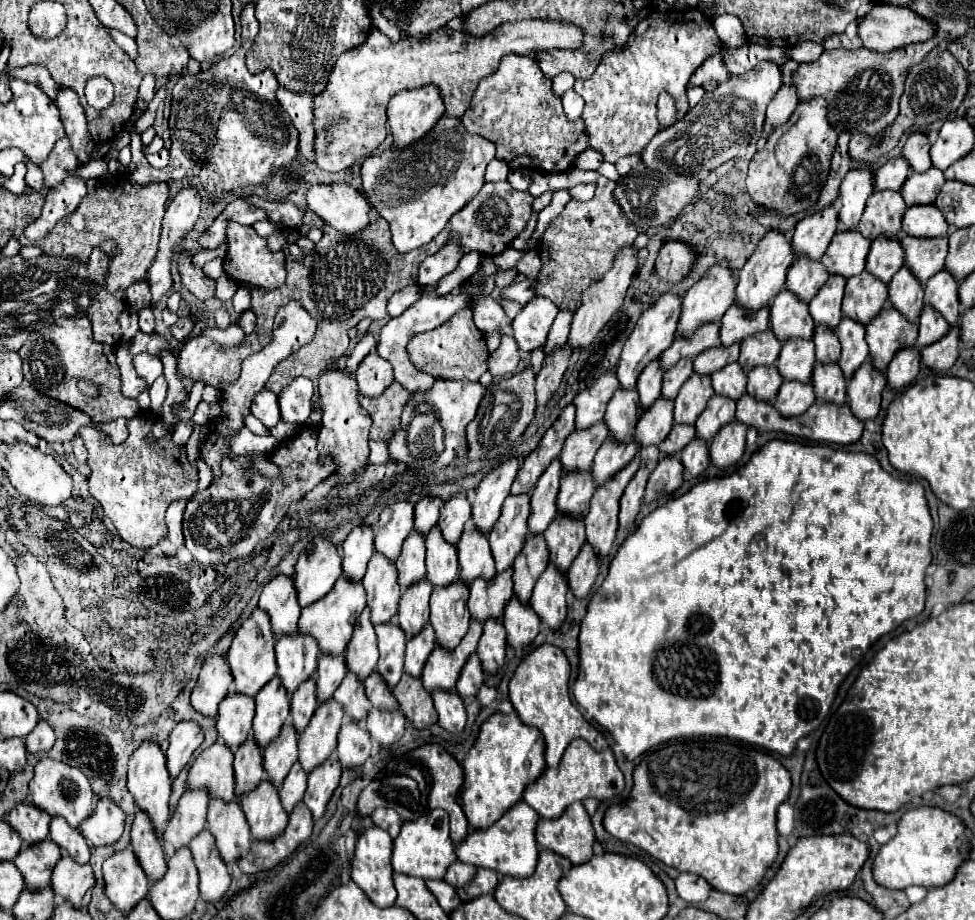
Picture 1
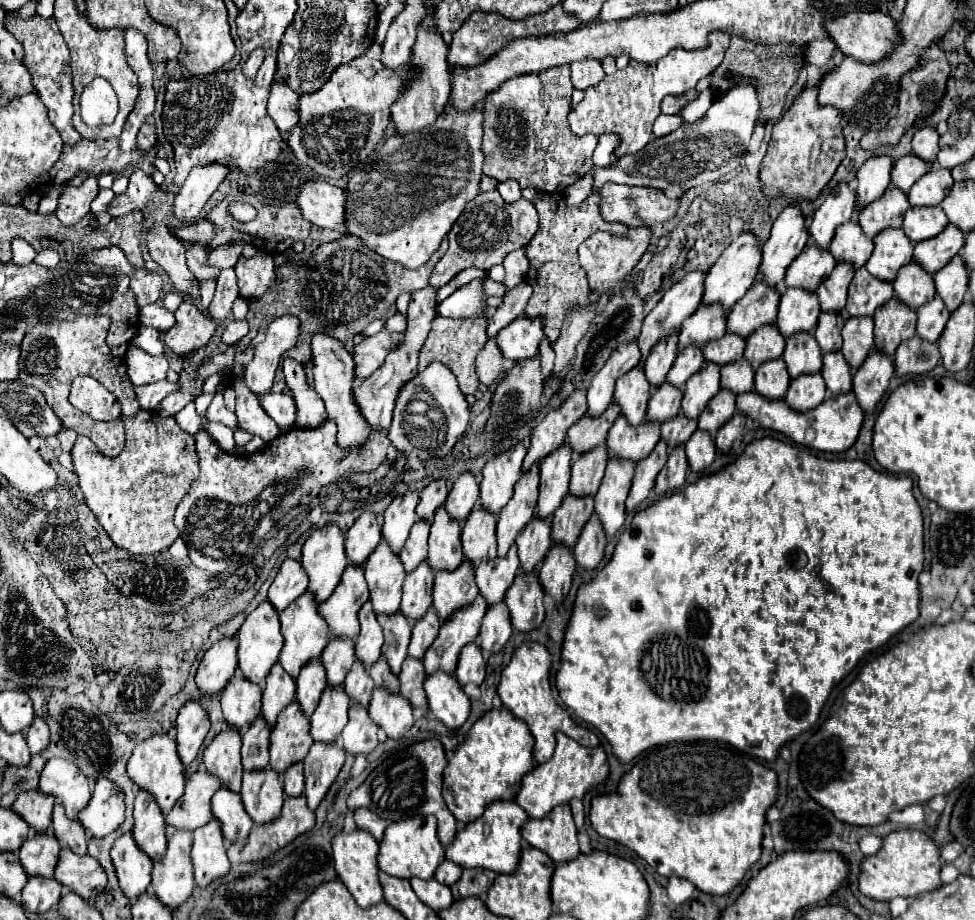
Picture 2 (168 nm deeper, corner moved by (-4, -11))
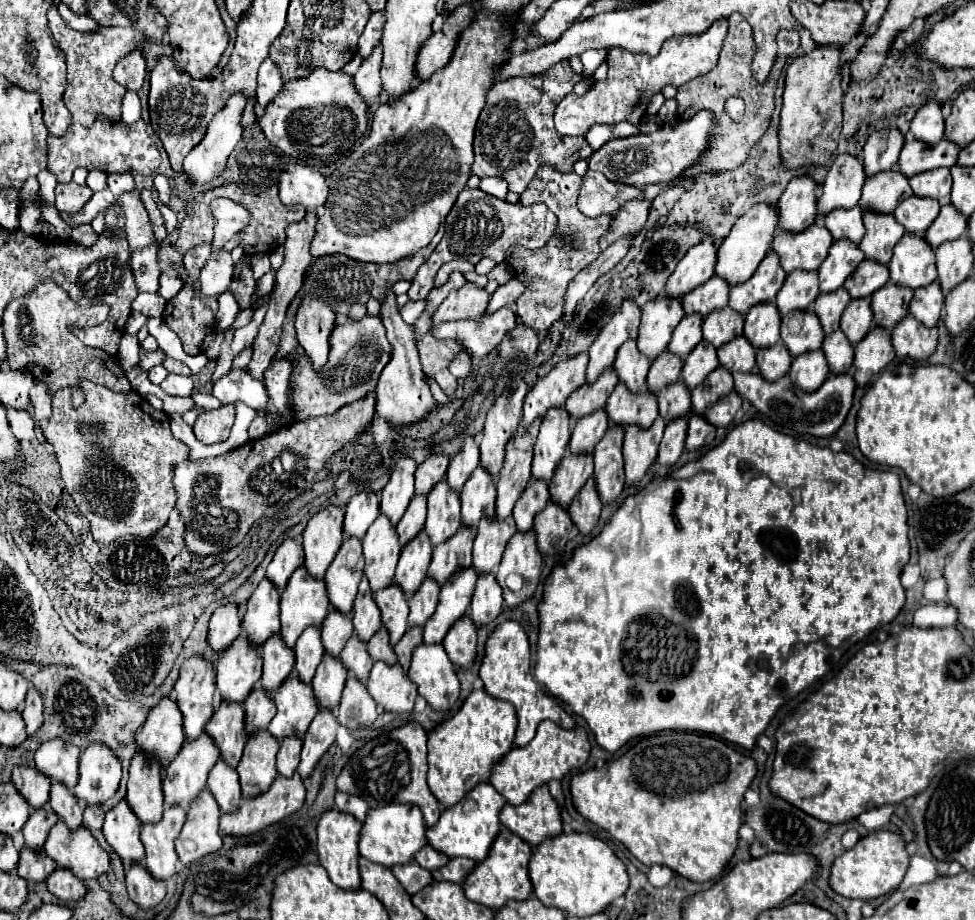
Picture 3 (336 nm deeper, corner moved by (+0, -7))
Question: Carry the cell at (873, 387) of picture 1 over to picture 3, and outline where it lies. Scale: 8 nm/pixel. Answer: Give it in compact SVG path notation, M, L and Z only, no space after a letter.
M874 326L862 342L854 348L854 380L858 386L866 386L876 374L880 374L894 360L894 348L890 332Z

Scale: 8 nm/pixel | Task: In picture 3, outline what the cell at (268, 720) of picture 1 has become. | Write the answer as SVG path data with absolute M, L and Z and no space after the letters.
M276 634L266 640L266 644L262 646L262 654L264 654L262 656L264 666L262 666L260 686L268 694L272 694L274 690L278 690L278 686L282 686L282 682L294 670L294 652L290 648L286 648L280 634Z

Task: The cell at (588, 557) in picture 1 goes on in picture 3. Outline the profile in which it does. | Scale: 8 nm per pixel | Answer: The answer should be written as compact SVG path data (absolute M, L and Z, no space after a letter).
M590 478L586 482L586 486L580 490L580 494L572 500L568 514L570 514L572 522L576 524L576 528L580 530L580 534L588 536L588 534L592 534L592 530L598 524L600 510L602 510L602 502L594 488L594 478Z

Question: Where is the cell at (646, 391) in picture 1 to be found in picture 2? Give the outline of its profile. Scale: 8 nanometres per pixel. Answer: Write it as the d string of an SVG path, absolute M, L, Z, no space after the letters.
M678 332L670 334L668 338L662 338L662 342L658 342L650 350L650 354L644 362L644 372L646 372L646 378L650 380L652 388L658 388L666 380L666 374L678 354L676 346L678 346Z

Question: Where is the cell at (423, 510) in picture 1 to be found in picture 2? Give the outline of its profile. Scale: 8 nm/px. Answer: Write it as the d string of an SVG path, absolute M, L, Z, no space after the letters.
M436 478L436 480L432 480L432 482L424 488L424 492L420 494L420 502L418 502L418 508L416 508L418 518L430 520L430 518L434 516L434 510L440 508L440 506L446 502L446 496L448 496L446 478Z

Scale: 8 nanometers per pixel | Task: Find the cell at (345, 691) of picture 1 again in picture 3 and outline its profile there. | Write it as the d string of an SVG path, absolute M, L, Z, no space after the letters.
M352 636L348 640L348 644L344 646L342 654L340 654L340 660L342 664L346 666L348 672L354 672L354 676L360 680L360 682L366 682L368 676L370 676L370 670L374 666L374 662L370 660L368 656L368 650L366 650L366 644L362 640L358 640L356 636Z

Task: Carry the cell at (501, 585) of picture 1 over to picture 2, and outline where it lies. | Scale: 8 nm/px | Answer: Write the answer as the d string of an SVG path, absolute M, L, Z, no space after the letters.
M514 544L510 546L504 558L496 556L494 560L482 560L476 566L476 584L488 604L504 600L504 594L510 588L510 582L514 582L518 568L520 568L520 560Z

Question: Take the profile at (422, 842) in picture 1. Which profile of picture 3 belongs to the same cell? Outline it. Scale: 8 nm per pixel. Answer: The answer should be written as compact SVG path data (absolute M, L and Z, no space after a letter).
M390 804L384 808L368 810L368 818L362 824L360 832L360 856L368 858L374 864L394 868L400 864L410 864L414 854L426 846L426 824L418 806L410 804Z

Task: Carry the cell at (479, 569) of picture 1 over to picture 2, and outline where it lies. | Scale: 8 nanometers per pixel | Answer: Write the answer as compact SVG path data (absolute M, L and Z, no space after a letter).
M480 504L474 506L464 522L462 548L464 556L474 564L482 558L496 558L496 516Z

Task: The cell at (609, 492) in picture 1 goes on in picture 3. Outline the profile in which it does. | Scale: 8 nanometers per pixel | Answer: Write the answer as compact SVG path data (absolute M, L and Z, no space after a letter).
M610 426L606 436L594 450L594 480L598 496L604 504L616 502L624 486L624 460L622 460L624 430Z

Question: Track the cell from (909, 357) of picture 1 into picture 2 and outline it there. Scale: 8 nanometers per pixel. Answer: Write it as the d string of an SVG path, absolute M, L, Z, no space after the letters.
M912 336L910 340L902 342L894 354L898 376L914 376L930 372L938 362L940 362L938 346L918 336Z

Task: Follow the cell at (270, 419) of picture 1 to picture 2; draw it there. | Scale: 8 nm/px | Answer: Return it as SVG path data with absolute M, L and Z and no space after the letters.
M244 376L234 378L232 390L236 392L236 422L240 430L246 430L254 436L260 436L264 442L276 438L280 434L278 424L258 406L258 396L244 384Z

